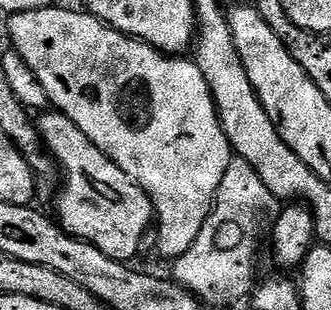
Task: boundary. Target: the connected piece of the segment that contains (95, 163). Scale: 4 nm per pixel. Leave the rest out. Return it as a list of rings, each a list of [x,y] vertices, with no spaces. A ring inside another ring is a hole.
[[[42,111],[37,120],[37,129],[41,131],[42,144],[61,166],[63,183],[55,197],[55,205],[57,204],[55,216],[61,225],[61,231],[91,242],[111,258],[122,262],[132,261],[131,258],[138,255],[139,240],[155,220],[149,195],[134,180],[127,178],[127,174],[123,174],[123,170],[119,170],[119,166],[115,166],[115,162],[111,162],[111,158],[107,158],[107,154],[103,154],[103,150],[99,150],[99,146],[95,146],[91,138],[87,138],[87,134],[83,134],[83,130],[79,130],[79,126],[75,126],[75,122],[71,122],[71,118],[67,118],[61,112]]]

